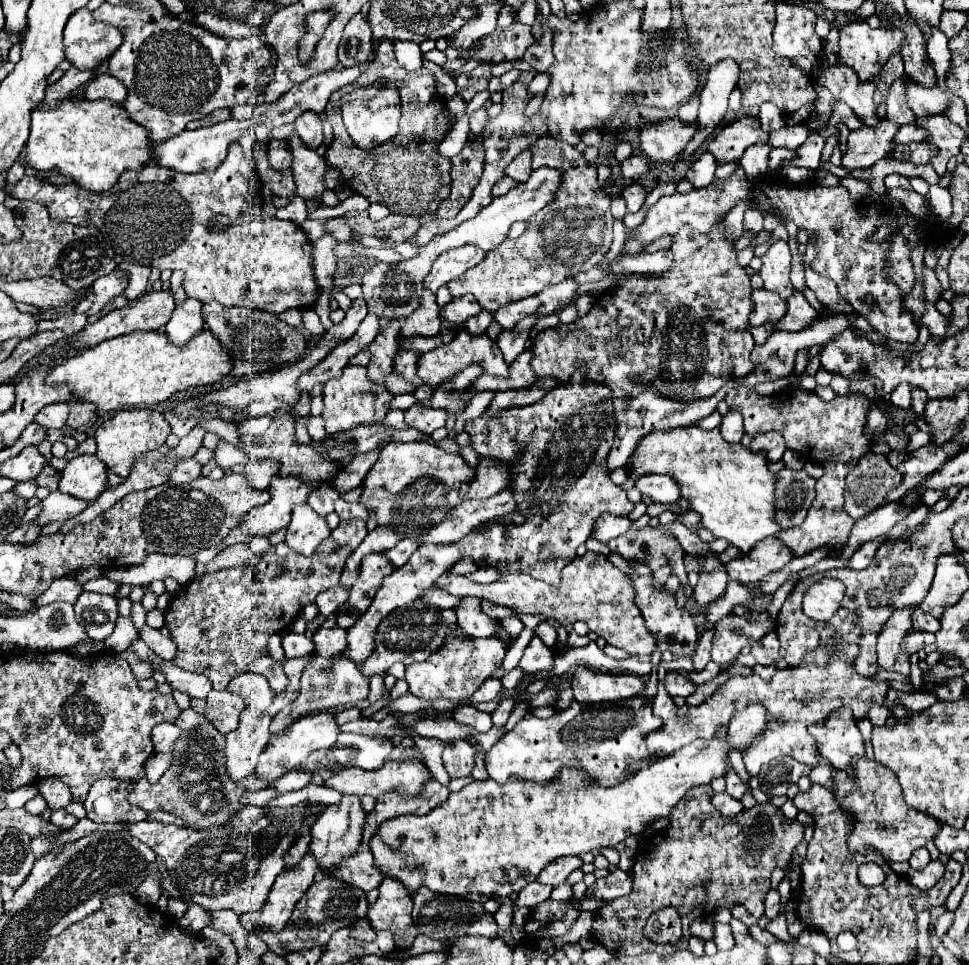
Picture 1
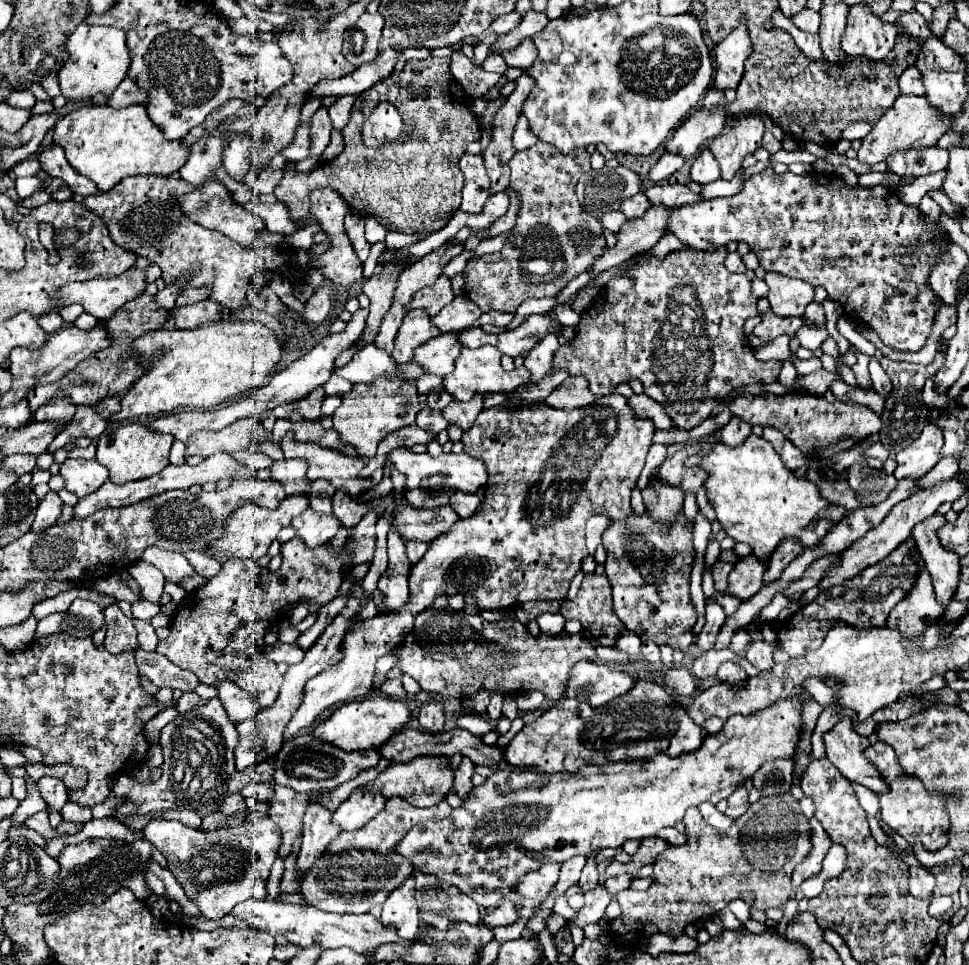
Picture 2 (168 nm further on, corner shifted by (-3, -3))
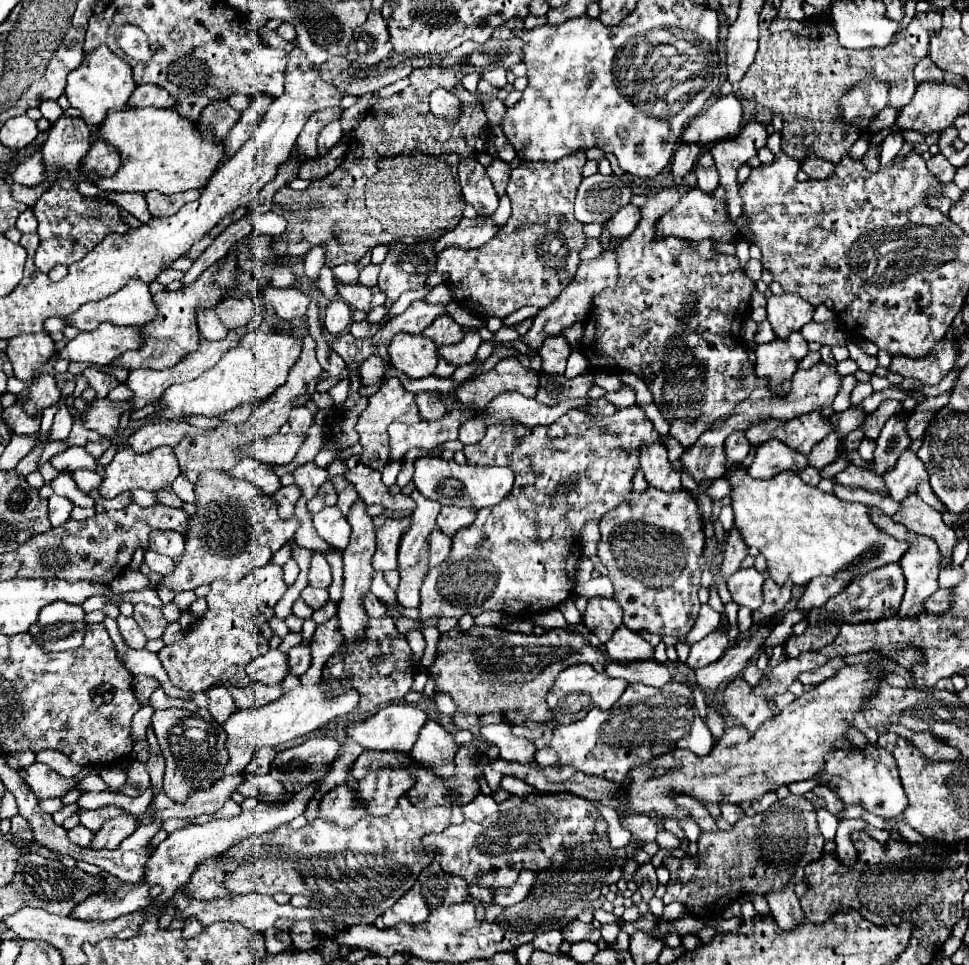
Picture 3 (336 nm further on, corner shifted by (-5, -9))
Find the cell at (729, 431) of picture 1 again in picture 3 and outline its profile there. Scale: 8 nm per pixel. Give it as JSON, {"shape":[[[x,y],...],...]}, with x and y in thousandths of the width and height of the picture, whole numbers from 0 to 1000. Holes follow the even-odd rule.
{"shape":[[[759,447],[748,457],[748,469],[750,469],[752,480],[765,480],[773,472],[773,465],[775,465],[773,457],[769,455],[769,451],[765,447]]]}

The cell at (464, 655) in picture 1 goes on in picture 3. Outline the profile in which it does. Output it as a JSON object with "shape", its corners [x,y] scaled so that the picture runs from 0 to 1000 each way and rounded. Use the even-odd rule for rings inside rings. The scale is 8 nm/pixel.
{"shape":[[[443,747],[434,755],[430,770],[426,772],[424,784],[430,793],[447,799],[455,807],[465,807],[470,801],[467,784],[472,780],[472,770],[467,762],[461,760],[453,749]]]}

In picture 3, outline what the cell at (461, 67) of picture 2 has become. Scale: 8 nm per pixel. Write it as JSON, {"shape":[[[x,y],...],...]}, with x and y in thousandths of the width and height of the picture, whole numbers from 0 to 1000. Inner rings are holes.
{"shape":[[[511,69],[507,74],[501,74],[498,80],[509,88],[509,90],[521,90],[523,88],[523,74],[519,69]]]}

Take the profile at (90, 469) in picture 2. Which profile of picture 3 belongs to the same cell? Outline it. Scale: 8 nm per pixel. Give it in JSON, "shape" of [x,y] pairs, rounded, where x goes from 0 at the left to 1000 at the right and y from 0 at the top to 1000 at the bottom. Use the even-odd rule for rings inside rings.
{"shape":[[[75,488],[73,492],[75,492],[79,505],[82,505],[86,511],[92,511],[92,509],[100,507],[102,501],[104,501],[104,492],[102,492],[102,490],[96,490],[96,488]]]}

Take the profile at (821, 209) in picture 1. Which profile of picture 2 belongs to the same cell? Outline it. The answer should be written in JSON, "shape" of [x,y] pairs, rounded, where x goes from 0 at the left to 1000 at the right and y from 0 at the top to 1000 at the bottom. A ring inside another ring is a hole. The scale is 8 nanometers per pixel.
{"shape":[[[789,175],[773,183],[767,198],[756,204],[732,208],[723,206],[713,212],[692,217],[688,241],[701,246],[705,254],[725,260],[740,258],[752,250],[769,250],[783,266],[787,279],[829,289],[839,297],[849,295],[856,308],[870,318],[876,331],[899,339],[915,360],[928,364],[948,364],[955,358],[963,341],[965,324],[971,318],[971,310],[957,295],[957,289],[961,275],[969,260],[975,258],[971,254],[979,250],[979,244],[971,235],[967,235],[965,241],[959,239],[953,231],[950,219],[946,215],[934,212],[925,198],[909,192],[878,194],[864,181],[802,181],[798,175]]]}

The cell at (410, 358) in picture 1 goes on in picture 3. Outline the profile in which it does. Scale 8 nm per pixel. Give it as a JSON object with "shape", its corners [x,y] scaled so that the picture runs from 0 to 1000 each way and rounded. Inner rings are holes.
{"shape":[[[482,343],[476,355],[472,355],[467,360],[455,360],[453,366],[467,378],[482,378],[488,374],[496,355],[498,355],[498,351],[492,343]]]}

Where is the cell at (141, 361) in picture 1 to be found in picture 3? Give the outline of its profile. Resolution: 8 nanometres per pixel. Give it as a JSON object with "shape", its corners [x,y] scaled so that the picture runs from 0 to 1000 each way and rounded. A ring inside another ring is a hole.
{"shape":[[[259,343],[255,345],[247,360],[236,362],[228,374],[212,384],[207,391],[174,401],[166,416],[170,416],[170,424],[162,428],[164,434],[187,434],[189,430],[209,430],[224,432],[232,426],[238,426],[249,420],[265,420],[273,416],[286,401],[294,399],[298,382],[307,376],[311,366],[311,351],[298,345],[286,343]]]}

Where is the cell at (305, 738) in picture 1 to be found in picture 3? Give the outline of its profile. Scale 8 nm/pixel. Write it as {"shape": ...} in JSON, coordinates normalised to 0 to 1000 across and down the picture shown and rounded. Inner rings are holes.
{"shape":[[[401,731],[389,737],[389,741],[381,743],[375,749],[364,749],[356,755],[356,760],[360,764],[364,764],[370,772],[375,772],[377,776],[385,776],[385,778],[412,778],[412,780],[422,780],[426,770],[430,768],[432,755],[439,751],[439,747],[443,745],[443,741],[428,733],[428,731]]]}

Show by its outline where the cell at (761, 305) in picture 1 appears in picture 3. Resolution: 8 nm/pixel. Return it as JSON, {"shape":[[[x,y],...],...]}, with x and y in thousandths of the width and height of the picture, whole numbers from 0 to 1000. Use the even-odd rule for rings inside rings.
{"shape":[[[822,343],[818,347],[814,347],[814,351],[806,353],[806,351],[798,351],[796,355],[783,358],[779,364],[779,389],[781,391],[789,391],[792,393],[792,401],[796,407],[800,407],[802,411],[810,411],[816,405],[816,391],[822,384],[825,374],[833,368],[833,353],[829,351],[829,347]]]}

